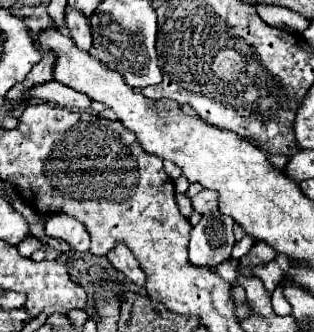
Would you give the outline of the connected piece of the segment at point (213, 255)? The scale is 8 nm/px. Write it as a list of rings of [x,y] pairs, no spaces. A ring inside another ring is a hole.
[[[220,210],[216,214],[202,214],[202,220],[192,228],[190,232],[190,262],[196,266],[218,266],[220,262],[230,258],[232,246],[234,246],[234,234],[232,234],[234,220],[228,216],[222,216]]]

